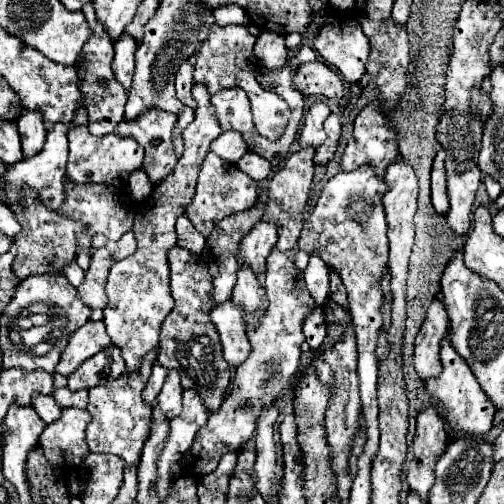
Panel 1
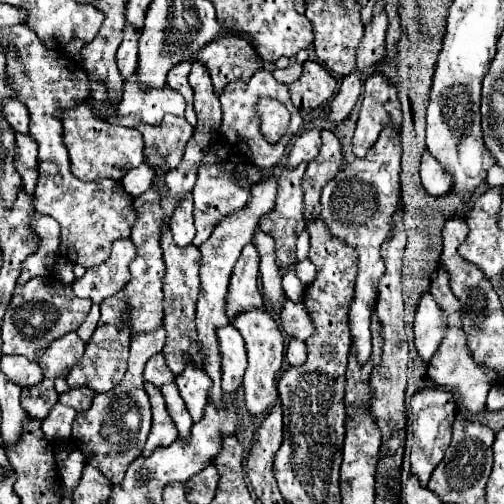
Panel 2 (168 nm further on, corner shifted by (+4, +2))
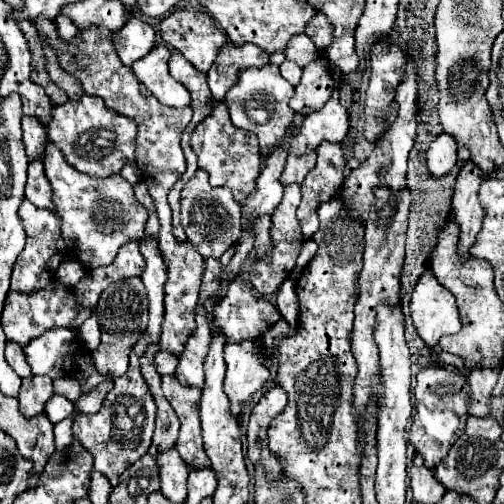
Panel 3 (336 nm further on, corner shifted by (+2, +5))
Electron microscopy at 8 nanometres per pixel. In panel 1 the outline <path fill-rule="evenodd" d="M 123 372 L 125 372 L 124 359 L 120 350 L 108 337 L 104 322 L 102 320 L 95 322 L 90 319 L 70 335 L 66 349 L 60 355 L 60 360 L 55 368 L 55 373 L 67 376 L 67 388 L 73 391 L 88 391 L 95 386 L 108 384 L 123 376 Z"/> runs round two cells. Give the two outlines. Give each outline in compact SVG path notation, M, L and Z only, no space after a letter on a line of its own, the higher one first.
M88 320L76 332L70 335L66 349L60 355L55 373L64 376L72 375L85 360L113 345L108 337L102 320Z
M112 345L100 350L82 363L72 375L67 376L70 390L89 390L101 384L108 384L123 376L125 363L120 350Z

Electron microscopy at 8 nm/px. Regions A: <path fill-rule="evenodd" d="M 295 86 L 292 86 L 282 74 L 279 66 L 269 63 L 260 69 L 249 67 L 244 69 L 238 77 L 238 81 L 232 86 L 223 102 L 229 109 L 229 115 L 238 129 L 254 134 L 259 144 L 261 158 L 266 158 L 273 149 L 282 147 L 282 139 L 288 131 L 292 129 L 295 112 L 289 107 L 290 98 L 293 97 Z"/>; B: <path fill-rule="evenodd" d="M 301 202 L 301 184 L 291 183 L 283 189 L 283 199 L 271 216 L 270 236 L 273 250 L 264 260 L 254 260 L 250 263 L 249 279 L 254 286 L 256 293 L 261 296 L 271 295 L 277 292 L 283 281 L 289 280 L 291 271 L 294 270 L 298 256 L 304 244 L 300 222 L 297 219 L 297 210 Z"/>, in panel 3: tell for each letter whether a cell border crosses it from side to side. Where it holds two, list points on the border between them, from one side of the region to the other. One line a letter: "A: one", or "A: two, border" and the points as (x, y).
A: one
B: one

